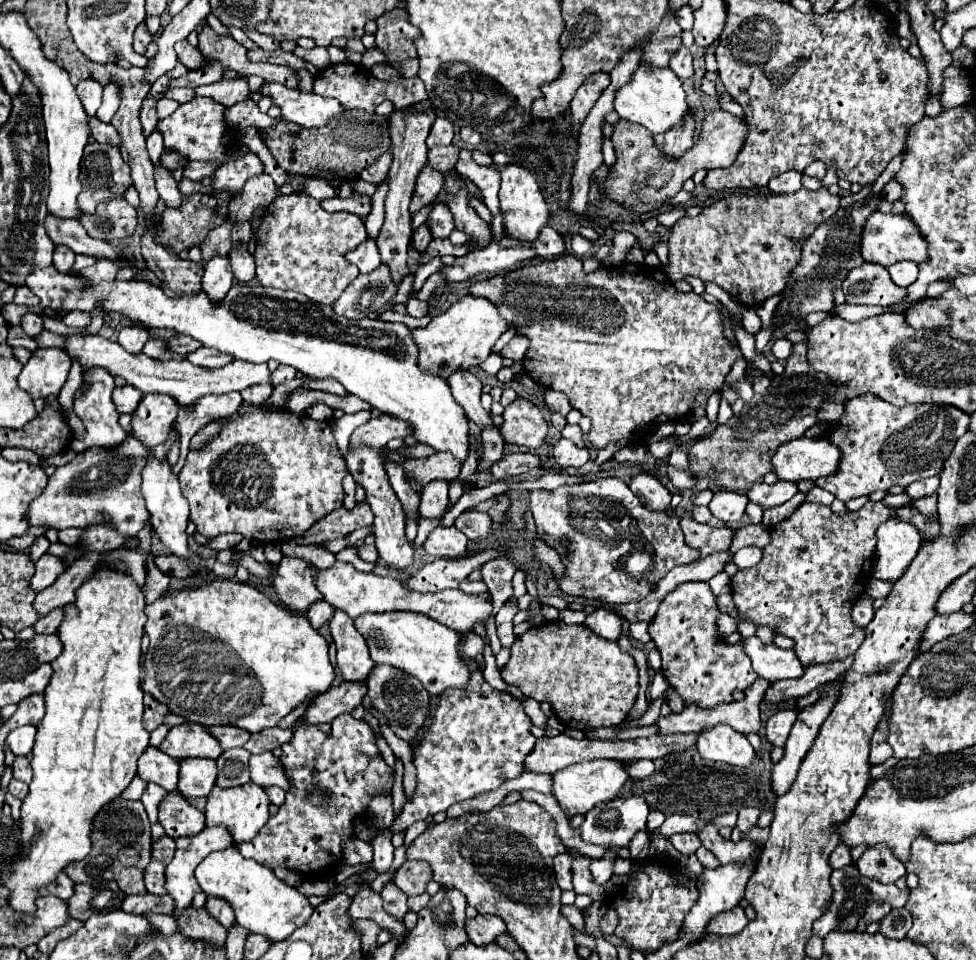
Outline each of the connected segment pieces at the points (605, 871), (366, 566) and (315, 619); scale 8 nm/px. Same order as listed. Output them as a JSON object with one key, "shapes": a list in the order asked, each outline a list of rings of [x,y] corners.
{"shapes":[[[[606,848],[606,856],[604,856],[602,860],[592,860],[592,864],[590,864],[590,872],[592,872],[592,876],[594,876],[594,882],[596,882],[596,884],[604,886],[604,884],[612,878],[614,858],[616,858],[616,854],[614,854],[614,852],[610,852],[610,850]]],[[[348,547],[336,554],[336,559],[341,562],[350,563],[359,571],[362,572],[372,572],[376,568],[376,563],[365,562],[360,559],[357,554],[357,549],[355,547]]],[[[322,600],[322,602],[316,602],[316,608],[310,608],[308,620],[312,622],[312,626],[314,626],[316,630],[320,630],[320,628],[330,620],[332,612],[334,612],[334,608]]]]}

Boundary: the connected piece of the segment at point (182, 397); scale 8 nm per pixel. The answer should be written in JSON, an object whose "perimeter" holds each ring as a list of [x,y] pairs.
{"perimeter":[[[68,334],[64,350],[72,360],[80,362],[82,370],[104,368],[112,376],[120,376],[130,386],[142,390],[142,394],[150,394],[150,392],[170,394],[182,406],[188,406],[188,404],[196,402],[198,398],[202,398],[206,394],[228,394],[228,392],[234,392],[234,390],[240,392],[240,390],[244,390],[252,384],[270,382],[270,370],[268,370],[266,364],[252,364],[252,362],[234,360],[228,366],[208,370],[208,368],[194,366],[186,358],[184,360],[156,360],[156,358],[150,358],[142,352],[140,354],[130,354],[118,342],[112,342],[112,340],[102,338],[98,334]]]}

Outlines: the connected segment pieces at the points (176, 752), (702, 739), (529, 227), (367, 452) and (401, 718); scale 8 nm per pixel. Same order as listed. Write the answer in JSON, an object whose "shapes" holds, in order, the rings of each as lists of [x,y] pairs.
{"shapes":[[[[188,724],[188,726],[174,726],[164,742],[158,746],[164,754],[174,760],[182,758],[212,758],[216,760],[222,754],[220,744],[212,738],[204,726]]],[[[728,724],[710,726],[702,730],[696,740],[696,748],[702,758],[714,762],[726,762],[736,766],[746,766],[754,760],[754,748],[744,734],[736,732]]],[[[520,164],[504,166],[500,174],[502,174],[500,210],[504,214],[504,226],[508,228],[512,238],[520,238],[520,242],[528,244],[538,236],[540,228],[546,226],[546,220],[548,220],[548,208],[538,186],[538,176]]],[[[348,446],[348,452],[346,452],[344,458],[346,458],[346,466],[348,466],[354,482],[366,490],[366,502],[368,502],[370,510],[374,512],[372,530],[374,530],[374,536],[376,536],[376,548],[378,548],[380,558],[392,568],[398,568],[398,570],[408,568],[412,564],[414,548],[410,546],[410,542],[404,536],[406,516],[404,516],[402,504],[400,504],[396,492],[392,490],[392,486],[388,482],[388,474],[386,474],[386,468],[384,468],[382,452],[370,448],[370,446],[358,446],[358,448]]],[[[376,664],[368,676],[368,696],[372,704],[388,718],[390,728],[396,732],[398,738],[410,742],[420,732],[420,726],[424,724],[424,718],[428,718],[428,706],[430,706],[430,694],[424,690],[422,682],[418,678],[412,678],[410,674],[404,674],[404,670],[396,670],[388,664]]]]}

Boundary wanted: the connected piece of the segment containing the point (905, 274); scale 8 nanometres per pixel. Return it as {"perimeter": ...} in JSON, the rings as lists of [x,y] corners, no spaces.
{"perimeter":[[[896,262],[888,268],[894,284],[898,286],[910,286],[918,278],[918,266],[914,262]]]}

